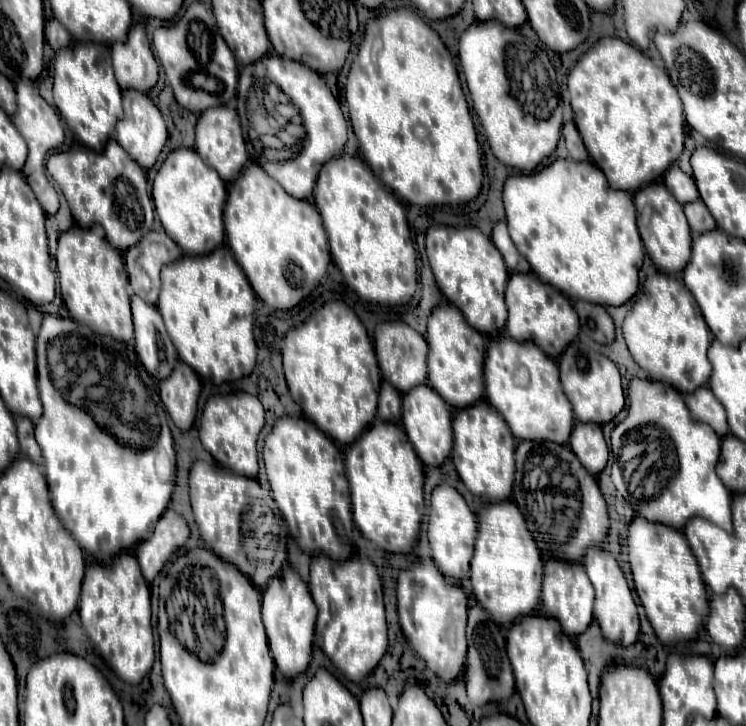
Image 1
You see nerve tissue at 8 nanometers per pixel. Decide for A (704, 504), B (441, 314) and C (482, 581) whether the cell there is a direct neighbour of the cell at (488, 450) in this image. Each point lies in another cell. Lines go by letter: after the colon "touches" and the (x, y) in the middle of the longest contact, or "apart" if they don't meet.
A: apart
B: touches (469, 405)
C: touches (498, 501)

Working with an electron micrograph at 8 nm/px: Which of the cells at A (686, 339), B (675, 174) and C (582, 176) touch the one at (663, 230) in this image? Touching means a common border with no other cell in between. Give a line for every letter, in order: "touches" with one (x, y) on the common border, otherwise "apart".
A: touches (668, 272)
B: touches (671, 192)
C: touches (637, 224)

